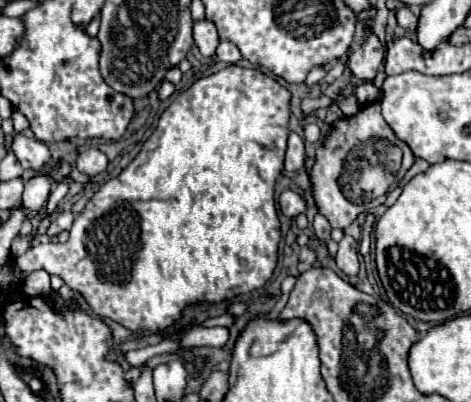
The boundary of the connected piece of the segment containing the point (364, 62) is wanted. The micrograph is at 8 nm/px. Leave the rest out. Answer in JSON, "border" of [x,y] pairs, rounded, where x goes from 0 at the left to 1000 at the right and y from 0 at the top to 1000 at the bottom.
{"border":[[[794,82],[781,87],[781,102],[741,134],[741,169],[756,197],[790,201],[815,152],[815,117]]]}

